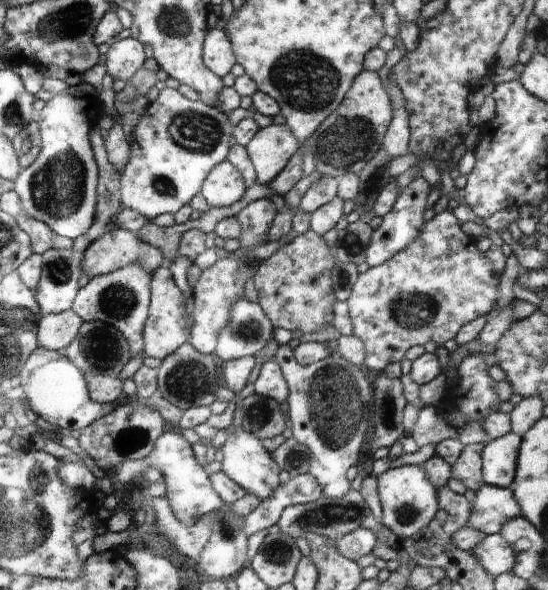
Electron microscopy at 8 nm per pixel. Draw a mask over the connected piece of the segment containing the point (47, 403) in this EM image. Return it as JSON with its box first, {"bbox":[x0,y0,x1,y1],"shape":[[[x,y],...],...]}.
{"bbox":[18,347,132,432],"shape":[[[39,347],[36,352],[28,358],[27,364],[18,376],[21,378],[21,387],[25,394],[24,401],[29,403],[29,405],[26,405],[27,408],[33,410],[33,412],[37,414],[39,421],[44,426],[59,431],[61,429],[69,429],[71,432],[73,430],[82,431],[85,427],[93,423],[93,421],[113,412],[117,405],[128,403],[132,398],[131,396],[121,395],[115,404],[99,404],[93,401],[89,394],[88,383],[85,382],[84,374],[71,361],[68,361],[68,358],[62,351],[55,352],[54,350],[45,350]]]}

